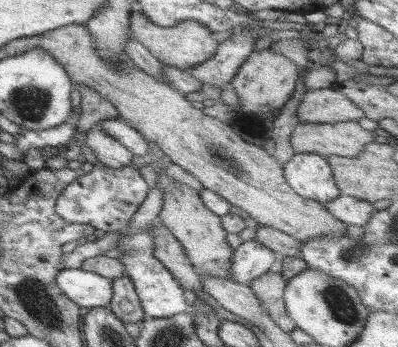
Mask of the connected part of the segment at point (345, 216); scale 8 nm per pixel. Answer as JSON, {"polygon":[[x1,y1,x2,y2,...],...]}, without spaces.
{"polygon":[[343,194,324,205,339,222,343,222,346,226,365,227,373,213,377,211,373,203]]}

